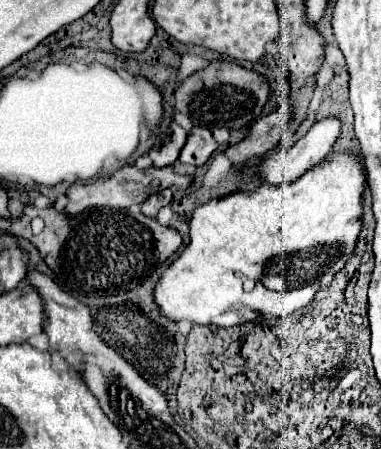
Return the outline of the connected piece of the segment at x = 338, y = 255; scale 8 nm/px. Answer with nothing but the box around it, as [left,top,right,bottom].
[154,118,364,328]

